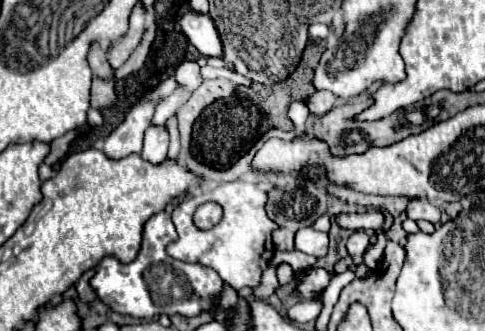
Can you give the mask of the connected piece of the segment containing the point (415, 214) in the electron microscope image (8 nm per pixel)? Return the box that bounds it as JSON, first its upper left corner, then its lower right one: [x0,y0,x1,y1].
[407,199,441,225]

